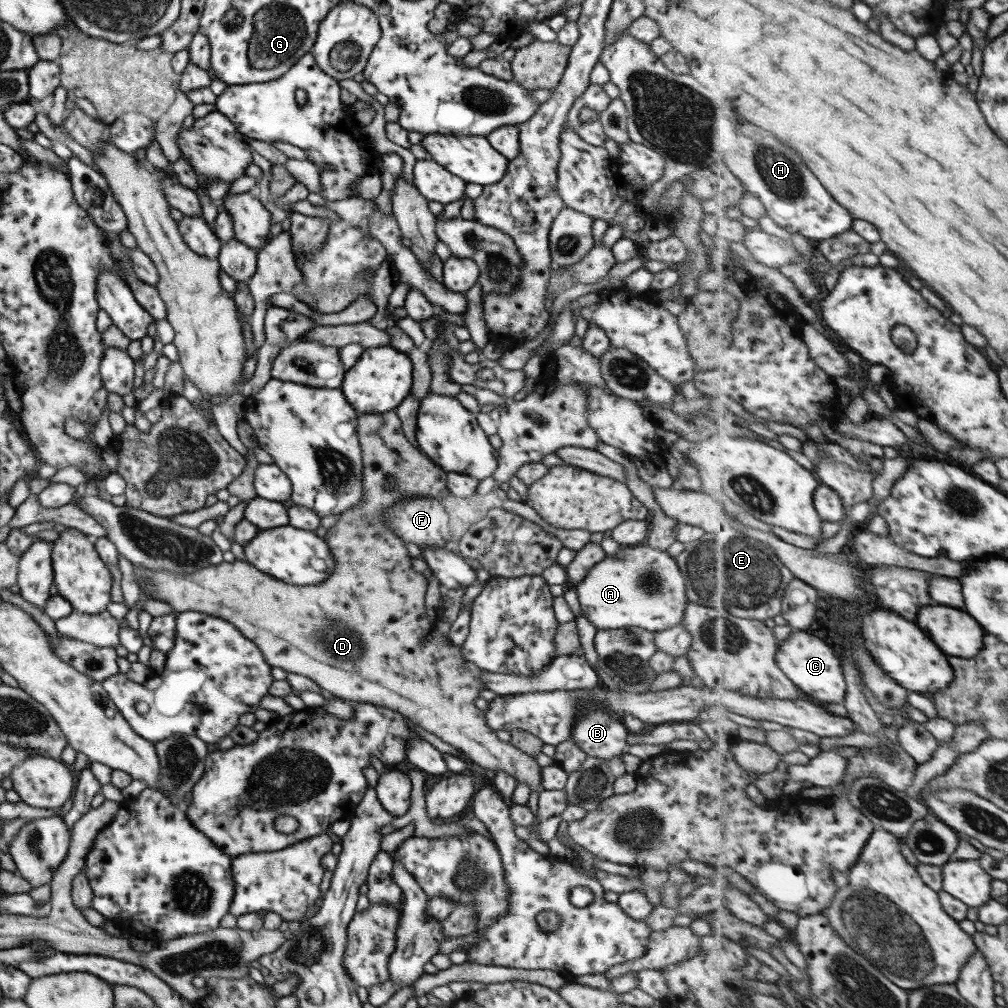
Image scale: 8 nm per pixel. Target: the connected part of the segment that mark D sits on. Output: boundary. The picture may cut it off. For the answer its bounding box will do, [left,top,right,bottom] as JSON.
[134,410,542,791]

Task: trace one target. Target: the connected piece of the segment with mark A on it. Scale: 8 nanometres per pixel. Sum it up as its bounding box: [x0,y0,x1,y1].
[575,544,687,633]

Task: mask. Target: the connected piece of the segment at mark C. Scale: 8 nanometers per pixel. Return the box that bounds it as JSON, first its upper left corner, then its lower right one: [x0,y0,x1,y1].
[777,631,848,703]

